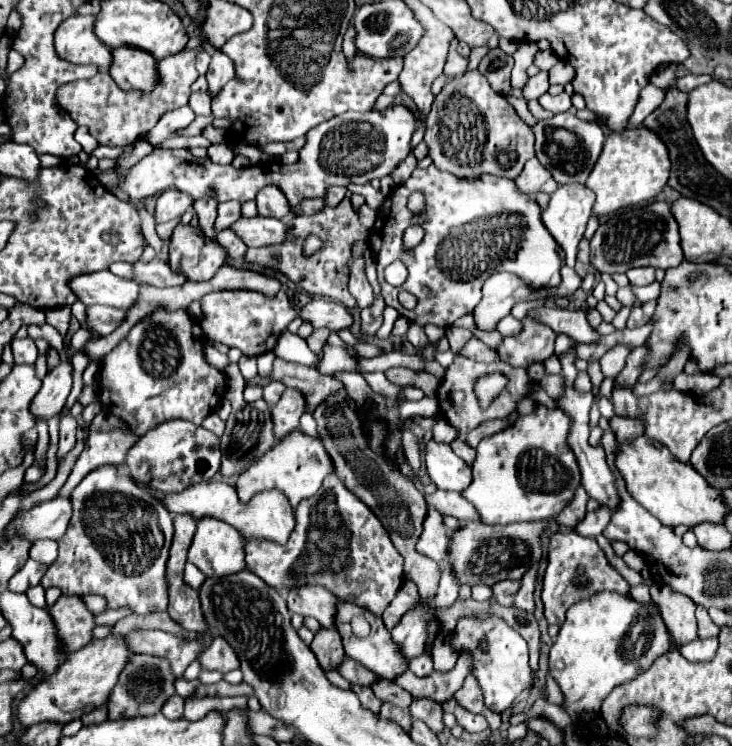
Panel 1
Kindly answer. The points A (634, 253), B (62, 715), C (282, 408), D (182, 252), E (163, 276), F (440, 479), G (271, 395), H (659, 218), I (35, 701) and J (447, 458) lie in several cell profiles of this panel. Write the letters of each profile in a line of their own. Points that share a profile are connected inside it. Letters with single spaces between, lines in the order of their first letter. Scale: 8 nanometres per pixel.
A H
B I
C
D
E
F J
G

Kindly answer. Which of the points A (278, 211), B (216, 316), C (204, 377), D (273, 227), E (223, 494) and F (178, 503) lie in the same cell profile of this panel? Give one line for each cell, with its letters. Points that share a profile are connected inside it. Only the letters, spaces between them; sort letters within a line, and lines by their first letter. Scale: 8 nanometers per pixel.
A
B
C
D
E F

